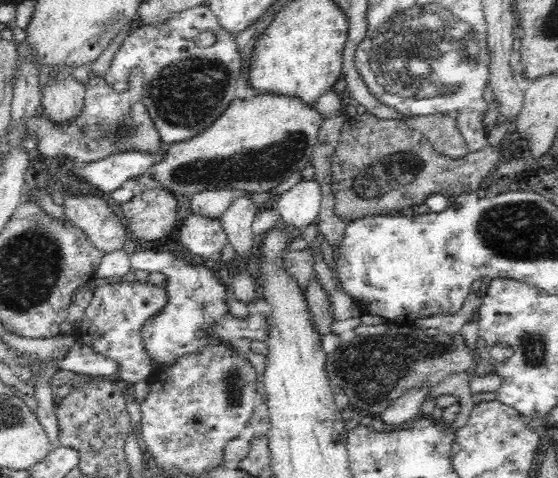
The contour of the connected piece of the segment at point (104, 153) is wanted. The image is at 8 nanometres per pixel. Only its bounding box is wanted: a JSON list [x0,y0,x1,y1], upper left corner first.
[22,67,166,166]

